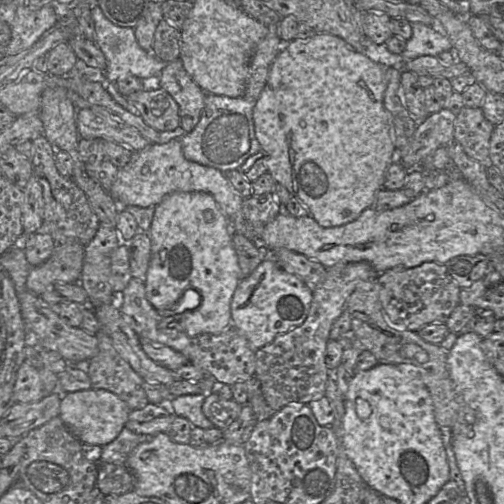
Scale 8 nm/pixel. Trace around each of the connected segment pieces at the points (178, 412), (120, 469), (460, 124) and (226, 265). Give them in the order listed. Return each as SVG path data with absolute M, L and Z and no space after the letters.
M203 394L182 395L172 401L163 401L159 406L165 408L173 416L187 418L195 427L204 430L214 427L202 411L206 396Z
M105 463L98 465L96 488L106 495L122 495L135 488L135 480L126 465Z
M464 106L456 115L454 138L469 157L480 163L487 163L494 127L495 125L485 118L480 107Z
M173 192L155 206L149 230L151 260L145 281L147 300L158 311L170 310L189 289L197 290L201 302L196 309L188 310L168 324L179 323L181 331L190 337L202 334L220 334L232 326L231 300L242 280L238 256L232 241L232 225L219 208L213 195L207 192Z

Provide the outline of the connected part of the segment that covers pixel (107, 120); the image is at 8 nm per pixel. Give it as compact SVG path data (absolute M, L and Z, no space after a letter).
M90 106L78 110L76 125L81 139L112 141L133 152L143 150L150 144L136 129L126 125L120 119L113 119L101 107Z

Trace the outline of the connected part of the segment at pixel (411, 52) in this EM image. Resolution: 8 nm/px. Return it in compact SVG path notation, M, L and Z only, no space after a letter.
M421 22L411 23L411 26L412 36L407 40L405 49L401 53L404 61L426 55L438 56L441 52L452 50L450 40L431 26Z

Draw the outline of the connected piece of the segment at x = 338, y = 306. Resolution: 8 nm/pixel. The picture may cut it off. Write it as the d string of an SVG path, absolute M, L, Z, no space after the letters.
M366 261L338 263L327 268L322 282L313 291L313 300L304 323L289 332L277 336L273 342L256 351L255 377L260 382L265 401L275 412L291 403L309 404L325 395L326 385L331 372L326 365L326 347L330 331L336 319L347 309L347 302L356 286L362 282L377 279L378 272Z

